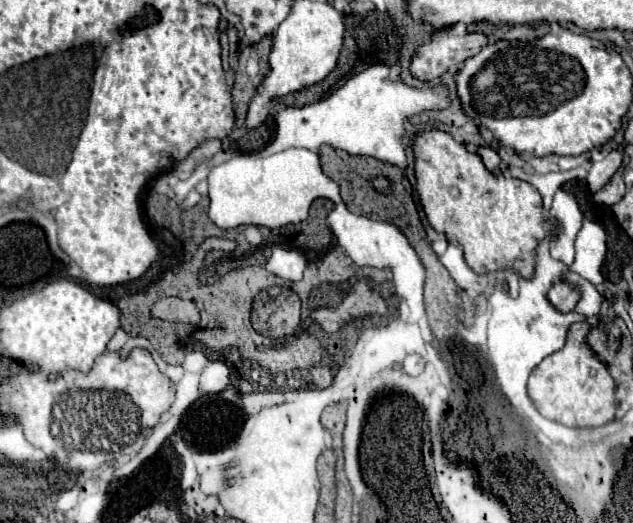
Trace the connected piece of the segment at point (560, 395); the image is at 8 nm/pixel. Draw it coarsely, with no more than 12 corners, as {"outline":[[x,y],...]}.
{"outline":[[574,322],[566,344],[528,378],[544,418],[596,428],[616,414],[616,386]]}

